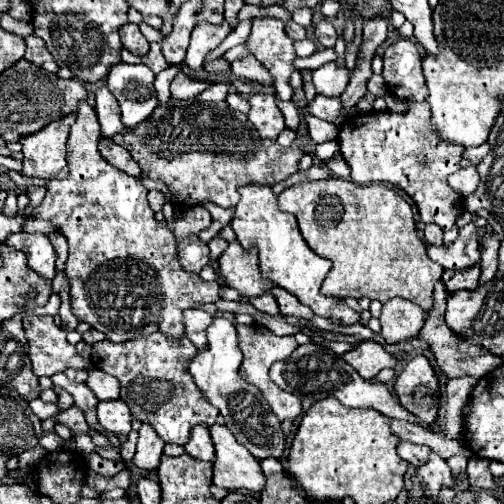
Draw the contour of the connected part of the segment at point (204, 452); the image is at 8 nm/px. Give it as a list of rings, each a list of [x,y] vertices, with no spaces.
[[[196,426],[190,434],[188,444],[184,446],[184,450],[192,456],[192,458],[200,458],[200,460],[214,460],[214,446],[208,434],[206,426]]]

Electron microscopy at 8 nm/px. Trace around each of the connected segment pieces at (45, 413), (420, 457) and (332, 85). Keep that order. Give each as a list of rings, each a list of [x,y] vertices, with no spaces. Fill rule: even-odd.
[[[40,398],[32,400],[30,402],[30,410],[40,418],[40,420],[46,420],[46,418],[52,418],[56,414],[60,414],[62,410],[58,408],[58,404],[50,404],[50,402],[42,402]]]
[[[400,440],[400,444],[398,444],[398,454],[406,460],[406,462],[410,462],[410,464],[414,464],[414,466],[420,466],[420,464],[424,464],[424,460],[430,456],[430,448],[428,446],[420,446],[420,444],[412,444],[412,442],[406,442],[406,440]]]
[[[328,62],[312,72],[312,84],[316,94],[326,98],[338,98],[348,86],[348,72],[344,66]]]

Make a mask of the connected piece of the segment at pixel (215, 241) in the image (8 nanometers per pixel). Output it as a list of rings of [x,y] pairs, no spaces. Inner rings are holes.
[[[214,236],[210,242],[208,242],[208,248],[210,248],[210,260],[218,260],[220,258],[220,254],[228,248],[228,242],[226,240],[222,240],[220,236]]]

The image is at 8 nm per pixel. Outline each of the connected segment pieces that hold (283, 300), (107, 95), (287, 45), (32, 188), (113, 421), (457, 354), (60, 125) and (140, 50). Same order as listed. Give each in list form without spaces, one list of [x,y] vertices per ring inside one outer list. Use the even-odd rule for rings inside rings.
[[[274,286],[274,288],[272,288],[272,294],[274,294],[274,296],[276,296],[276,300],[278,300],[280,314],[284,314],[284,316],[286,316],[286,314],[296,316],[296,318],[304,320],[306,324],[310,324],[310,322],[312,322],[314,312],[312,312],[308,306],[300,304],[300,302],[296,300],[296,296],[292,296],[290,292],[286,292],[284,288],[278,288],[278,286]]]
[[[106,86],[96,90],[94,110],[98,114],[98,122],[102,126],[102,136],[104,138],[112,138],[114,134],[126,132],[127,128],[120,120],[120,106],[116,104],[116,98],[112,96],[112,92]]]
[[[274,17],[254,18],[248,46],[256,60],[274,76],[280,100],[292,100],[292,88],[288,84],[294,72],[292,60],[296,58],[292,40],[284,32],[285,24]]]
[[[28,185],[26,187],[28,197],[30,200],[29,206],[32,208],[37,207],[44,198],[44,187],[38,187],[35,185]]]
[[[104,400],[98,402],[98,422],[102,428],[114,434],[128,434],[130,432],[130,410],[122,400]]]
[[[442,282],[436,284],[434,288],[434,308],[432,312],[428,314],[426,318],[426,324],[424,328],[420,330],[418,338],[420,340],[426,340],[430,344],[430,352],[434,354],[438,366],[440,366],[440,372],[446,376],[446,380],[452,380],[452,378],[460,378],[460,376],[476,376],[476,378],[482,378],[486,376],[488,372],[492,372],[494,368],[498,368],[502,364],[502,360],[496,360],[496,356],[492,356],[490,352],[484,352],[480,346],[472,344],[470,342],[470,348],[466,350],[460,350],[458,344],[460,344],[460,336],[454,336],[454,332],[450,328],[446,328],[446,322],[444,322],[444,312],[446,312],[446,300],[448,300],[448,294],[446,294],[446,288]]]
[[[74,114],[64,116],[34,136],[20,140],[22,154],[24,154],[24,170],[22,174],[28,178],[66,178],[68,164],[66,164],[66,140],[68,130],[74,124]]]
[[[124,24],[122,28],[120,28],[120,38],[122,38],[122,44],[124,44],[124,48],[128,48],[132,54],[136,54],[136,56],[144,56],[144,54],[148,54],[148,50],[150,50],[150,44],[148,44],[148,40],[140,34],[140,30],[138,30],[138,24]]]

